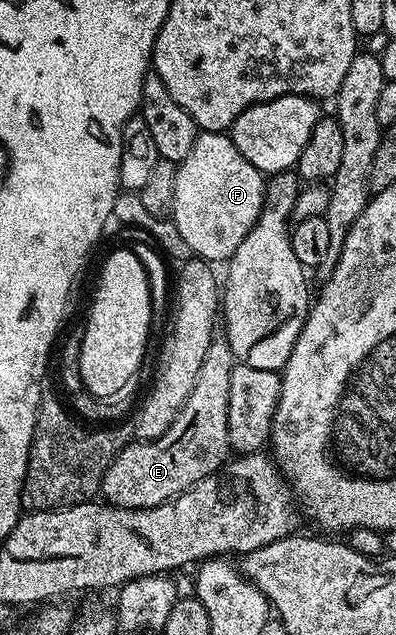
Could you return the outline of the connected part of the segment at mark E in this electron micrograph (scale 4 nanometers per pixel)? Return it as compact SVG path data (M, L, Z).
M213 340L209 344L209 352L205 356L205 364L201 364L201 372L197 376L197 384L193 392L189 392L189 400L181 408L181 412L169 424L169 432L157 436L151 442L132 441L120 450L111 462L110 468L103 477L102 497L112 506L140 510L153 508L157 504L184 494L189 487L197 484L205 476L216 473L228 461L231 441L229 440L229 376L233 376L236 365L235 357L226 340Z

